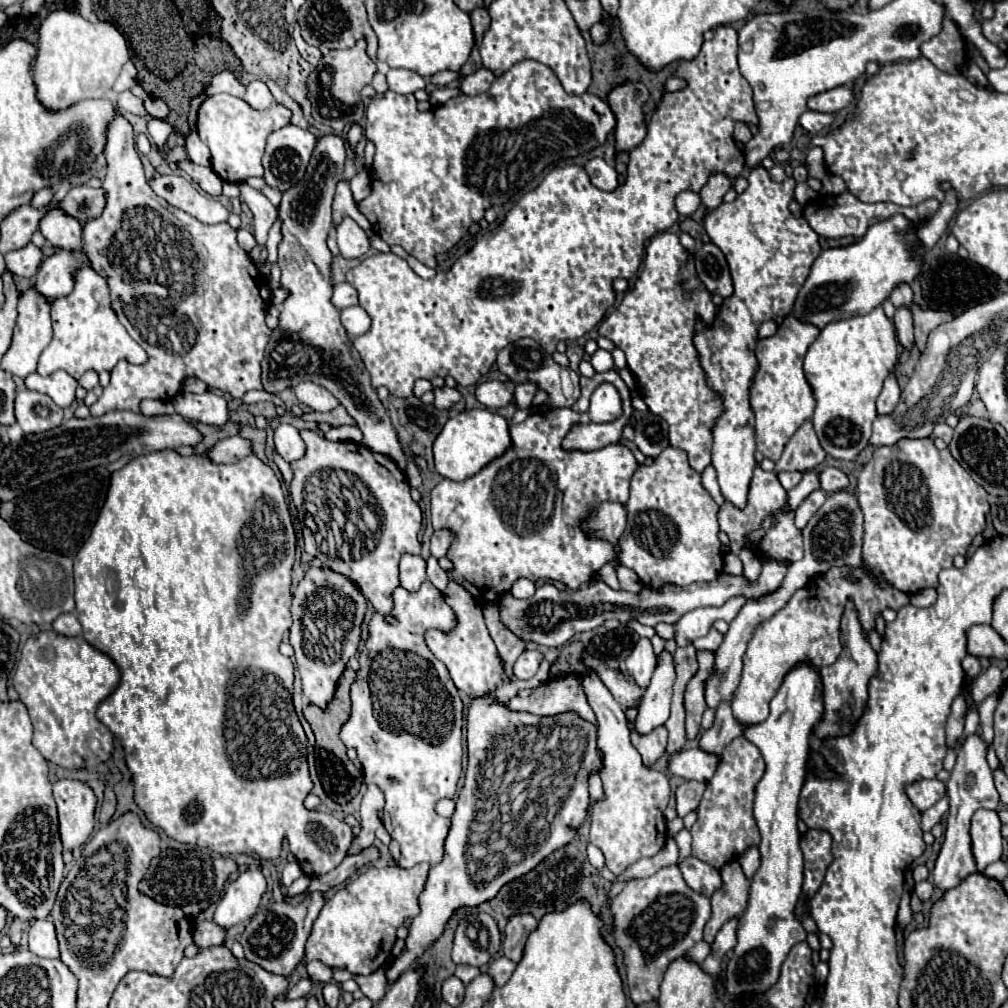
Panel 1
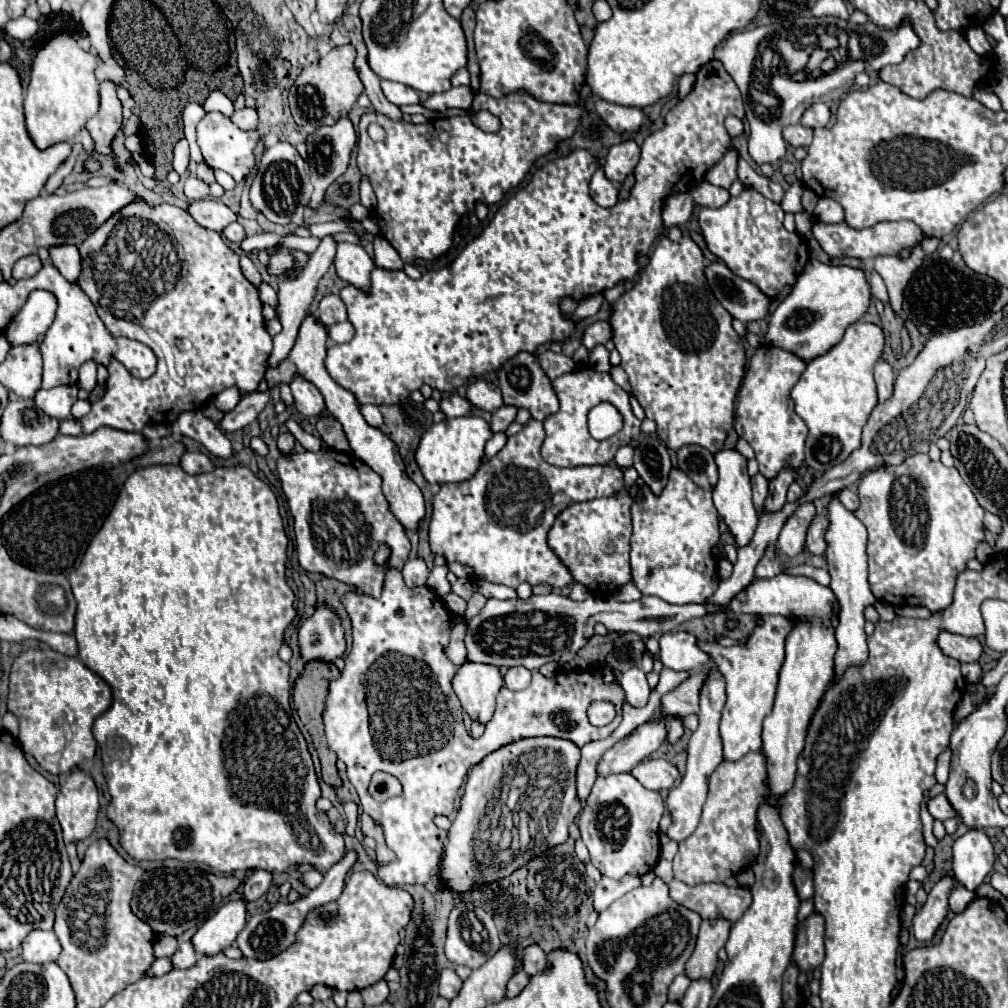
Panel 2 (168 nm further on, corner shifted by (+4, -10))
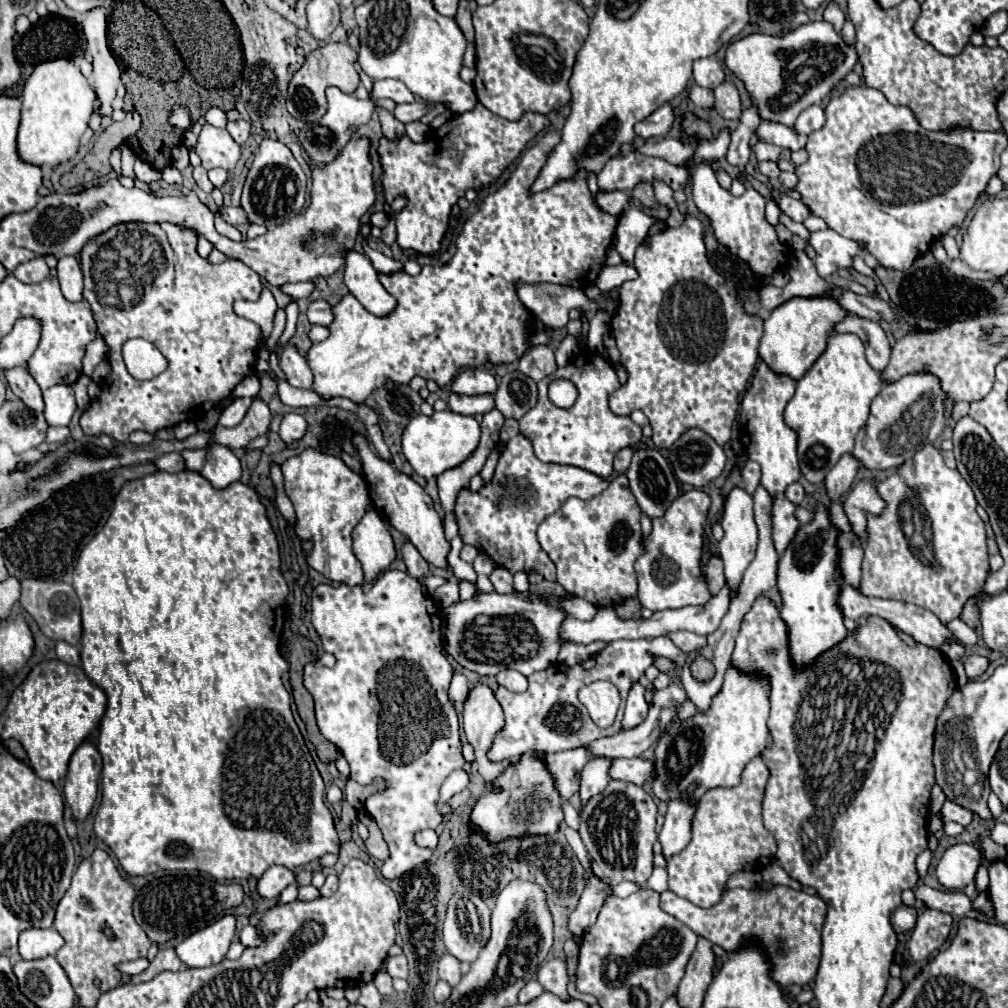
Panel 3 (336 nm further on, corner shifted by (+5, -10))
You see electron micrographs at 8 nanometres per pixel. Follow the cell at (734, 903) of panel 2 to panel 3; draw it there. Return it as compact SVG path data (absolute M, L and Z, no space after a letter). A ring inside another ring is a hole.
M788 886L774 888L734 888L726 890L718 904L712 908L700 908L686 898L676 896L666 890L660 896L662 908L690 926L698 936L708 938L710 942L722 946L726 952L738 950L742 942L756 938L766 950L774 964L772 976L780 986L808 984L820 964L822 948L822 926L826 920L826 904L820 896L810 896Z

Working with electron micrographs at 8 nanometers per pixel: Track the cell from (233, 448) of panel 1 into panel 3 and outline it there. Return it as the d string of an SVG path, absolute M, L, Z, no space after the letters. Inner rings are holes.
M170 452L170 454L166 454L166 456L160 456L160 458L156 458L154 460L154 464L156 464L156 468L158 470L166 470L166 472L182 472L184 468L186 468L186 464L184 464L184 458L182 458L182 454L178 454L178 452Z

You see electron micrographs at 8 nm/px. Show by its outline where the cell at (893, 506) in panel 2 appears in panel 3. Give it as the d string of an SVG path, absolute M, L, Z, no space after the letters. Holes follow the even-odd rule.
M926 444L914 458L906 460L900 470L886 480L876 482L880 498L886 502L882 514L868 514L866 544L862 562L862 584L860 590L868 598L888 598L918 604L934 612L944 624L958 618L962 604L978 594L988 576L988 550L984 522L976 512L974 492L958 470L944 464L942 454L932 444Z

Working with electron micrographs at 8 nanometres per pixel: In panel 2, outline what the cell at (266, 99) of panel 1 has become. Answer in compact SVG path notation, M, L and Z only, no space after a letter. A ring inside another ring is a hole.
M243 108L233 112L231 122L241 130L255 130L257 128L257 112L255 108Z

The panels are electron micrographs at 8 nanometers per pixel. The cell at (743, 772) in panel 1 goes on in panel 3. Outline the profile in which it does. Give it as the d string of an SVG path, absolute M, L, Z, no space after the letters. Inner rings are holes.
M760 756L752 758L738 786L708 790L696 808L692 820L692 840L680 852L668 858L670 890L696 906L710 908L718 904L726 890L726 880L738 870L762 870L774 862L776 842L762 824L762 800L770 772Z

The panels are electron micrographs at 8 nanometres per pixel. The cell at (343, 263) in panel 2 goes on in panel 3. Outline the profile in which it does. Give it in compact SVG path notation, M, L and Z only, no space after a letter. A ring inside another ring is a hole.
M356 250L346 252L344 284L358 298L358 302L376 316L386 316L396 304L396 300L382 288L370 258Z

